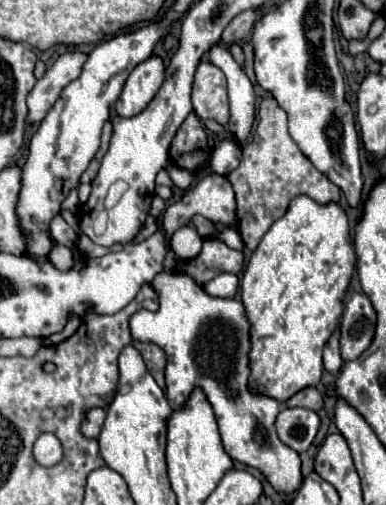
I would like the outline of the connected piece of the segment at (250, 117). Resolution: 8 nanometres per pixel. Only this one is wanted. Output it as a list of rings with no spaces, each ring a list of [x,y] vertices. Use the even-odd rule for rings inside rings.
[[[215,44],[211,50],[211,62],[223,70],[227,76],[229,86],[229,106],[231,106],[231,118],[229,118],[229,130],[233,134],[233,140],[237,144],[243,144],[247,136],[251,134],[253,122],[255,122],[255,92],[253,84],[247,78],[245,70],[233,60],[231,52]]]

